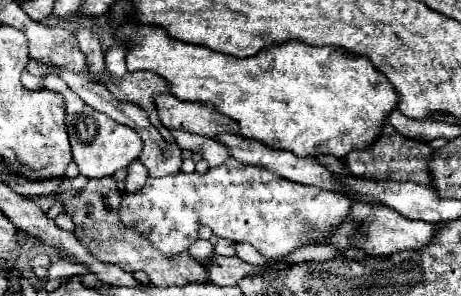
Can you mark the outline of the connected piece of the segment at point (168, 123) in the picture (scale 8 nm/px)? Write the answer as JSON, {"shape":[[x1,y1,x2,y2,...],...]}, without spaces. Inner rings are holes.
{"shape":[[156,94,154,102,162,124,168,130,186,130,218,140,218,136,224,132,234,134,234,128,238,126,232,118,212,108,204,108,194,102,182,102,170,94]]}

